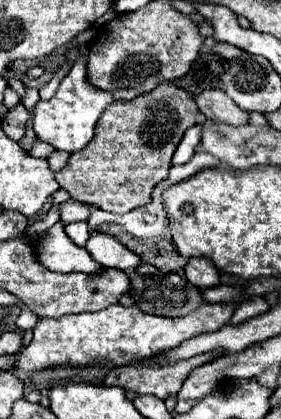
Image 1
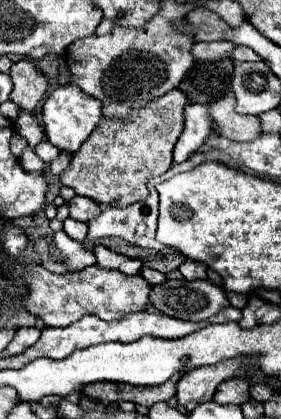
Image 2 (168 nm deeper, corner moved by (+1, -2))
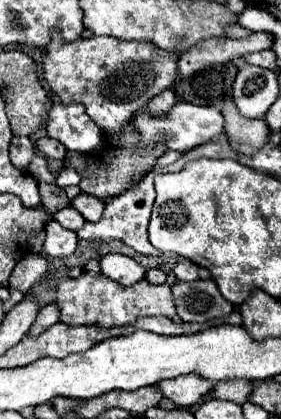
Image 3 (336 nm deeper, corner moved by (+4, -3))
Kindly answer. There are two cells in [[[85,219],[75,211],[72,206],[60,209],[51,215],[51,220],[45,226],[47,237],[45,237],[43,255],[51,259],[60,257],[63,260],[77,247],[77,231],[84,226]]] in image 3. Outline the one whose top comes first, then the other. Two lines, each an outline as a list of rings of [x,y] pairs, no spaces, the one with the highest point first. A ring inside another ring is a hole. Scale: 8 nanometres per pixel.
[[[72,206],[58,210],[58,212],[51,215],[51,218],[58,221],[58,223],[60,223],[64,229],[69,229],[73,232],[80,231],[85,222],[82,215],[80,215],[78,211],[75,211]]]
[[[51,218],[45,226],[47,237],[45,237],[43,255],[51,259],[52,257],[60,257],[63,260],[71,253],[74,253],[77,247],[77,233],[64,229],[58,221]]]

